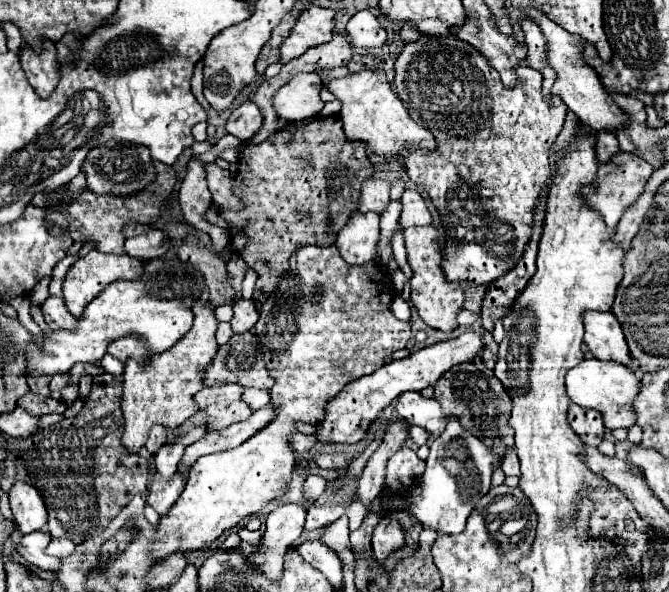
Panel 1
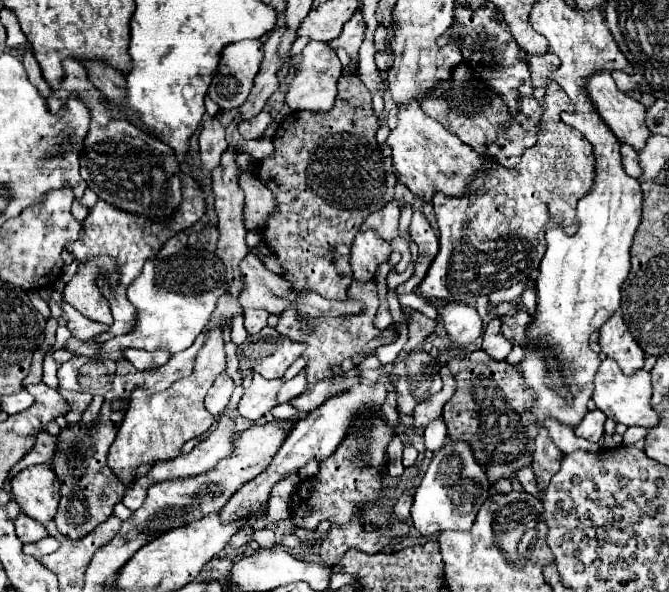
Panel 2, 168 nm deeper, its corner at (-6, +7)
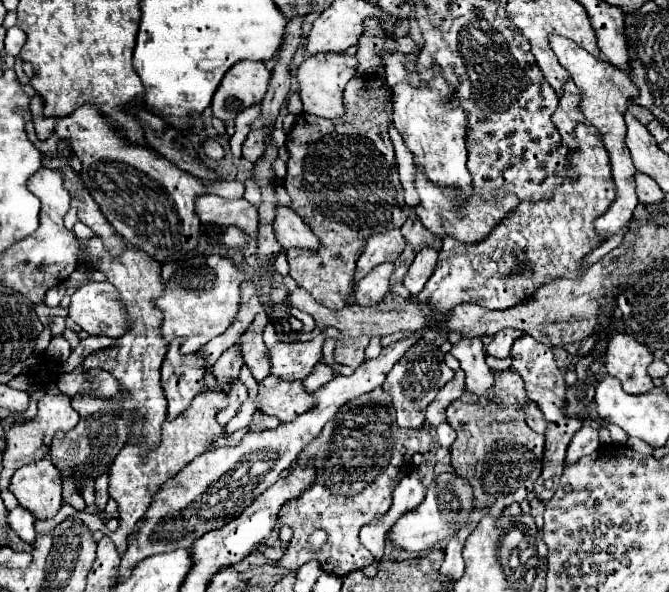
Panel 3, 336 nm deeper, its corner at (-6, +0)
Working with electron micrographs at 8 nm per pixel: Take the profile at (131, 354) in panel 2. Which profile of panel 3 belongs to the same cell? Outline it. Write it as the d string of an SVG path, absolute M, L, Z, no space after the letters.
M181 340L169 344L161 366L161 385L167 397L167 418L173 420L183 412L191 400L205 390L205 364L201 354L183 356L179 352Z

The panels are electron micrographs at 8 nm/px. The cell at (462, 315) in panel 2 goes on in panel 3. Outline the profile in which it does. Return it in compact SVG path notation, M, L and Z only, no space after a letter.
M463 336L457 344L451 346L451 354L459 360L461 370L465 370L467 374L465 388L473 394L489 396L493 386L493 374L485 362L485 350L481 338Z

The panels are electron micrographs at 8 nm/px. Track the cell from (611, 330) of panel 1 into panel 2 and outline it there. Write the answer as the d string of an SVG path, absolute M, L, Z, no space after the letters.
M615 313L601 329L601 351L603 355L615 359L619 363L619 367L623 369L625 375L633 375L639 369L643 369L643 361L645 361L645 353L643 349L635 343L633 335L629 333L623 317L619 313Z

